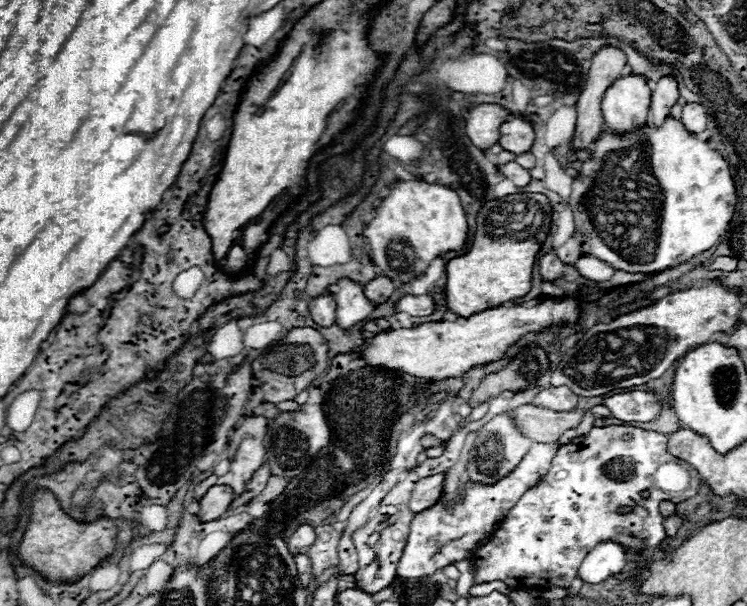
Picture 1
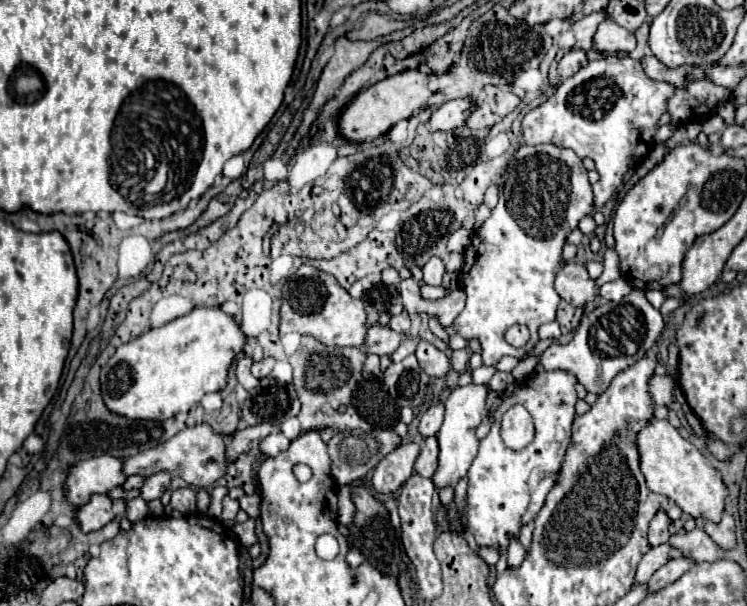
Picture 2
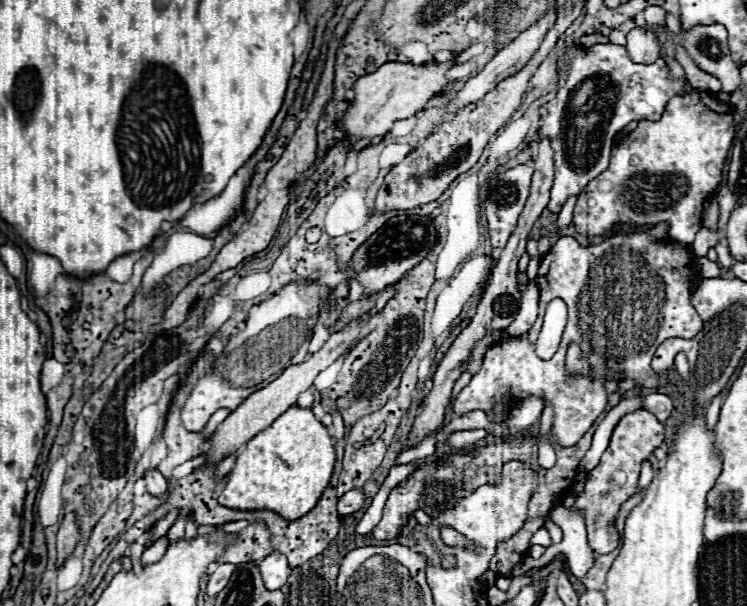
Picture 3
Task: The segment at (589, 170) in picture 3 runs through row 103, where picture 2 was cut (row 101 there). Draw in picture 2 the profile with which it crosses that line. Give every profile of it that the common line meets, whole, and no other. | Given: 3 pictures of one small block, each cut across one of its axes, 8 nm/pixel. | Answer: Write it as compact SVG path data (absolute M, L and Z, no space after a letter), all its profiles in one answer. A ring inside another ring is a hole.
M606 56L588 62L586 68L562 80L552 98L524 116L524 144L556 144L572 148L580 158L592 158L600 174L598 186L592 186L594 200L596 206L602 206L614 196L624 176L654 148L658 120L674 92L676 86L652 80L644 72L642 62L630 56Z

